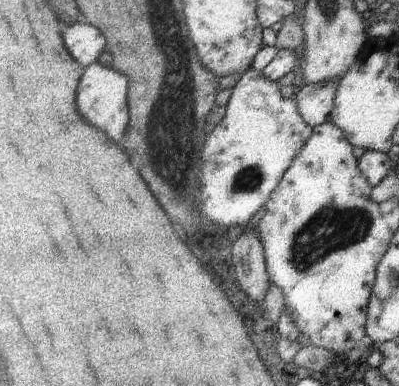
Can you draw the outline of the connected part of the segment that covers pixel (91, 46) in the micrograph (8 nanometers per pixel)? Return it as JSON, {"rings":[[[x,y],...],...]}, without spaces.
{"rings":[[[75,23],[63,33],[67,49],[81,65],[91,65],[99,61],[101,53],[105,51],[105,35],[87,23]]]}

